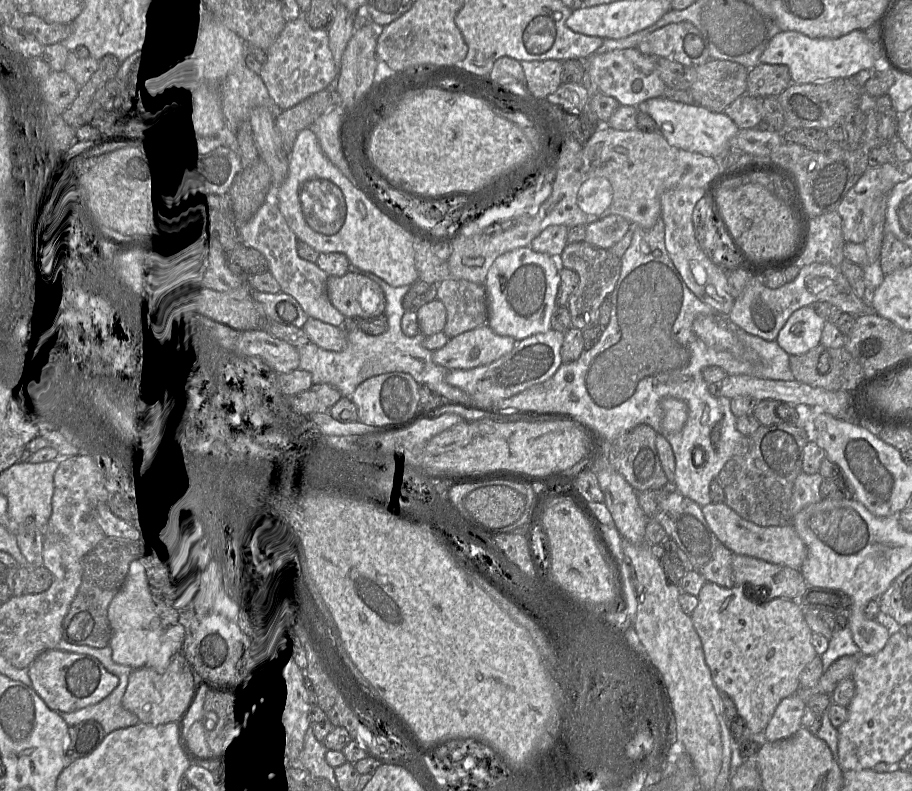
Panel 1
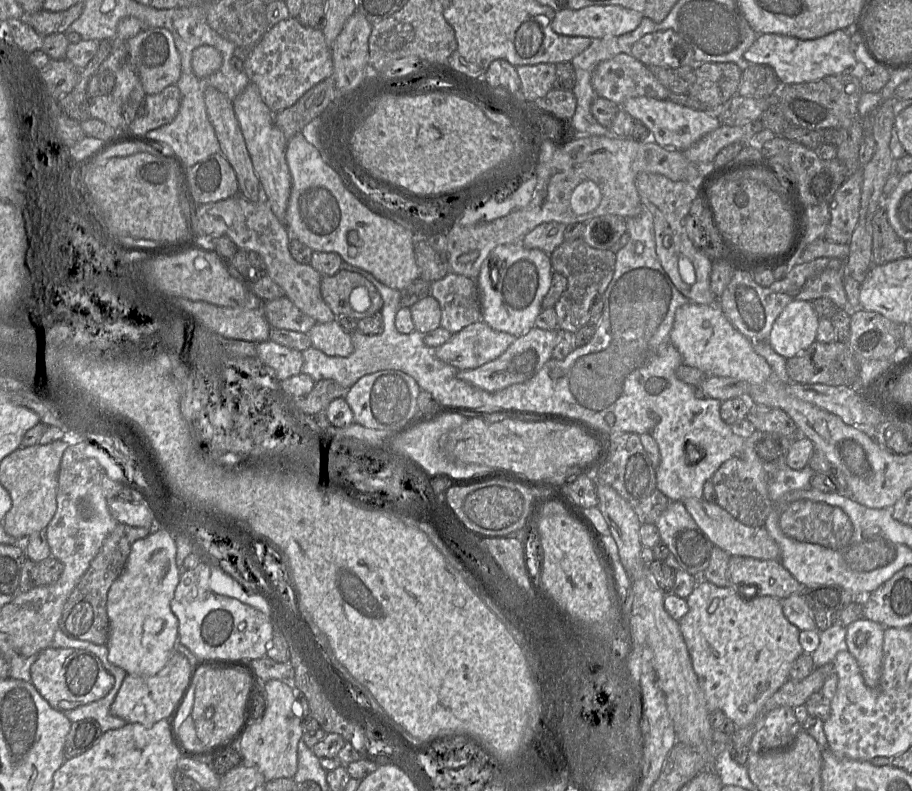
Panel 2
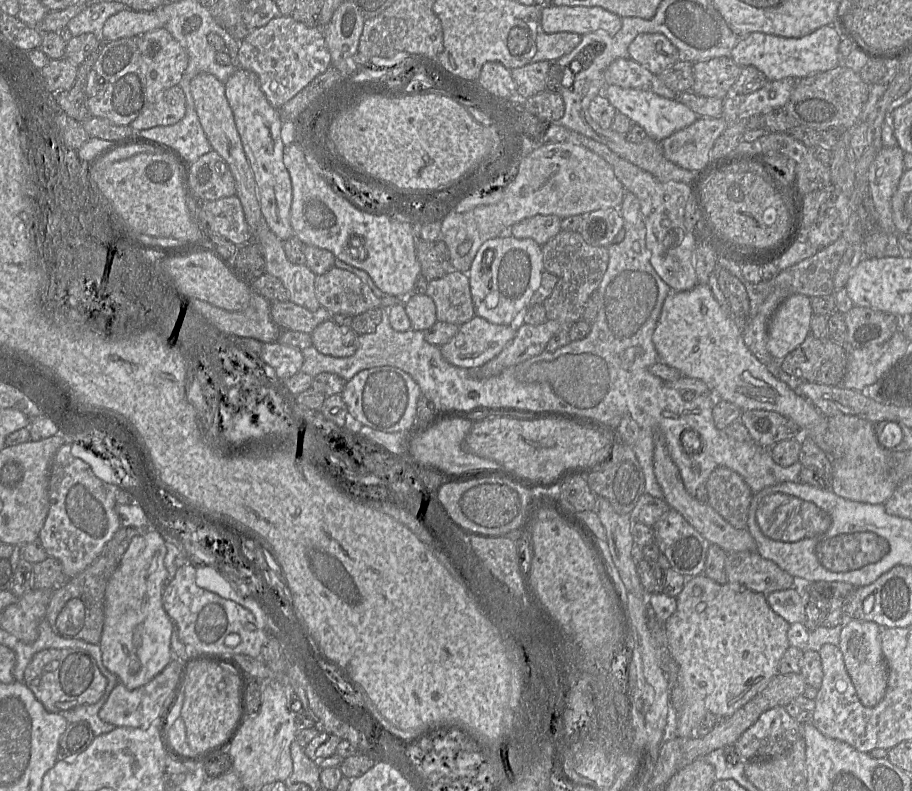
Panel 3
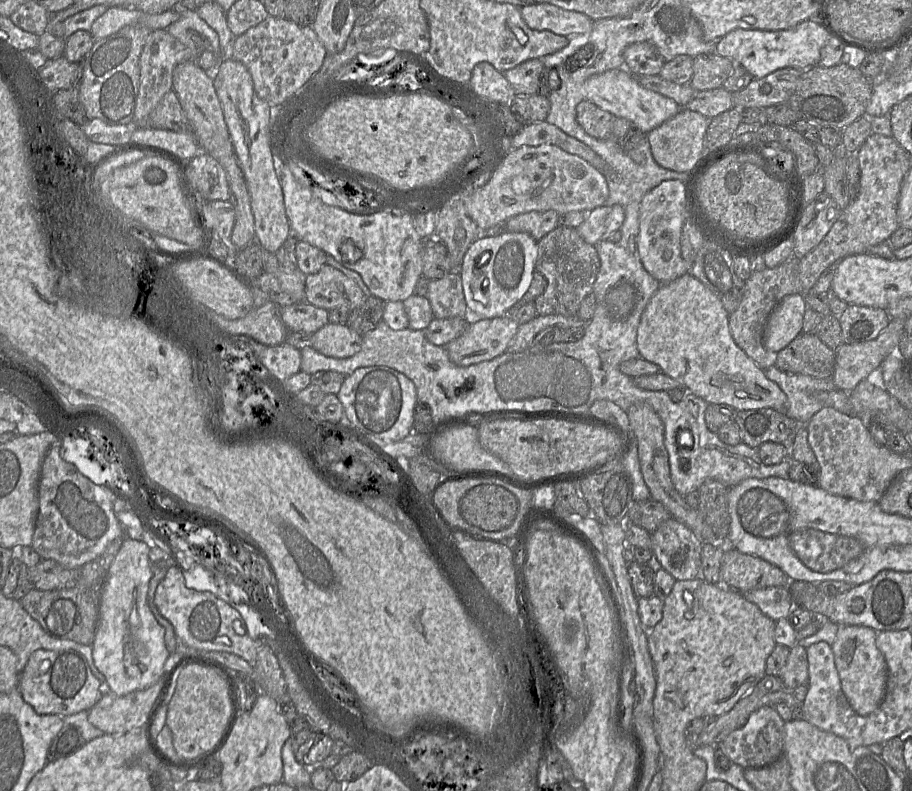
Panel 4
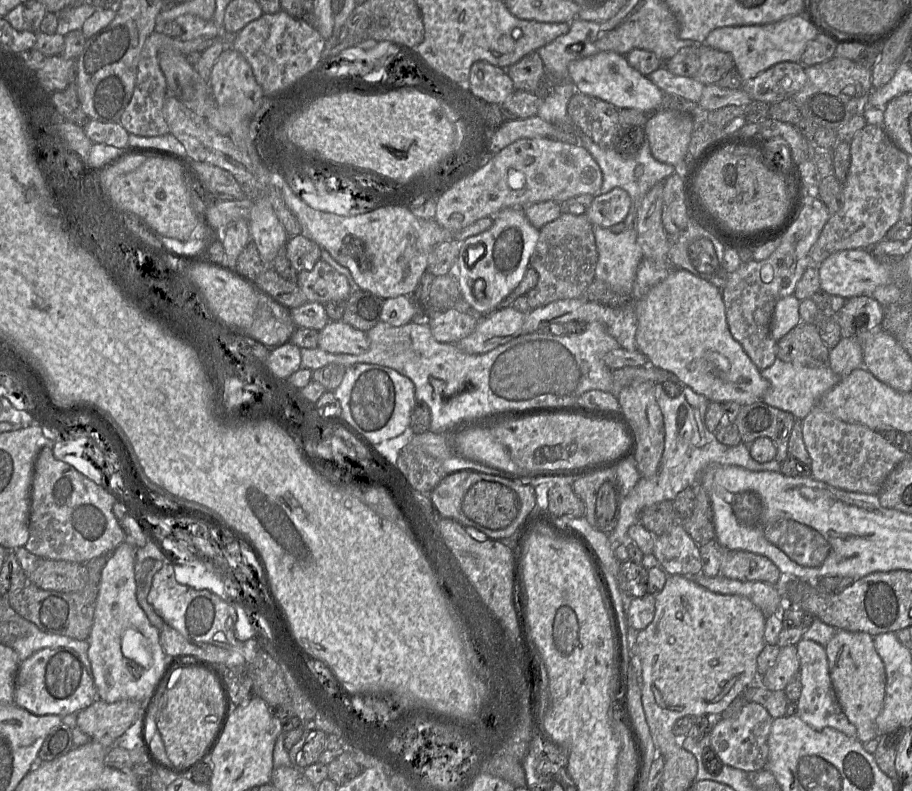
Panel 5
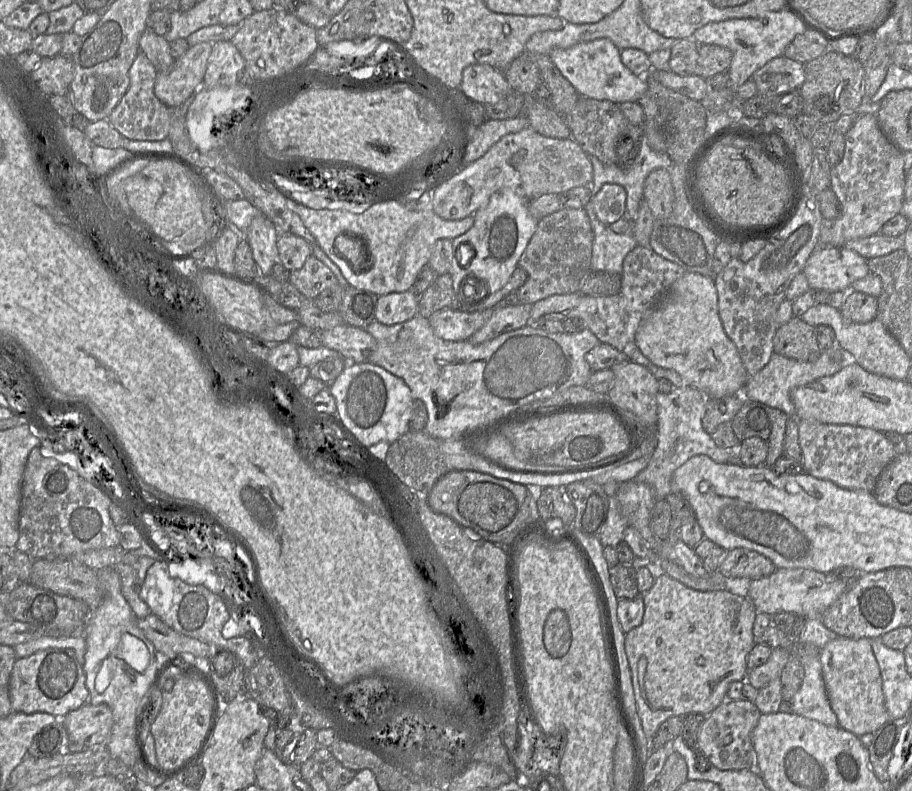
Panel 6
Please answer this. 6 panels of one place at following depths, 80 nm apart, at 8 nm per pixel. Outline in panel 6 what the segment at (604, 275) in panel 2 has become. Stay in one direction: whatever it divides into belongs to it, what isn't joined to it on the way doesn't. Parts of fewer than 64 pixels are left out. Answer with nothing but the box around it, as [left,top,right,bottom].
[516,208,593,304]

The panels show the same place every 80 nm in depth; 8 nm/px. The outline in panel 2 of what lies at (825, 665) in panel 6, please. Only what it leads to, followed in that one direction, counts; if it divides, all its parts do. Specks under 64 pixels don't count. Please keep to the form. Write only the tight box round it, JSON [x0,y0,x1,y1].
[847,618,884,689]

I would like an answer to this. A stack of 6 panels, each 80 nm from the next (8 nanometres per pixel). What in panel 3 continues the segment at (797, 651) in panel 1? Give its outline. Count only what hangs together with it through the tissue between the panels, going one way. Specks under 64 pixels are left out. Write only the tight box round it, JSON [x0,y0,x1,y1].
[664,574,790,737]

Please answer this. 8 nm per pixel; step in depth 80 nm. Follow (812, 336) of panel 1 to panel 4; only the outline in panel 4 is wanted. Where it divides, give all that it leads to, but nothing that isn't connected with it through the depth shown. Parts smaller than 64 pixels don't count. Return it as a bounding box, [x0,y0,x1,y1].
[764,294,807,353]

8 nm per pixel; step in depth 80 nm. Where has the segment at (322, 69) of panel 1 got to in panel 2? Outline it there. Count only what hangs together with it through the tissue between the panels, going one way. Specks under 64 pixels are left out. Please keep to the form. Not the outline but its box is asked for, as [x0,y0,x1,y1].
[244,17,333,113]

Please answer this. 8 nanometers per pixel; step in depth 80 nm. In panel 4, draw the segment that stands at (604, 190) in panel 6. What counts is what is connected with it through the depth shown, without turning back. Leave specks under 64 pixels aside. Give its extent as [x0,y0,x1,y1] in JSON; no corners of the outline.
[575,205,625,245]

